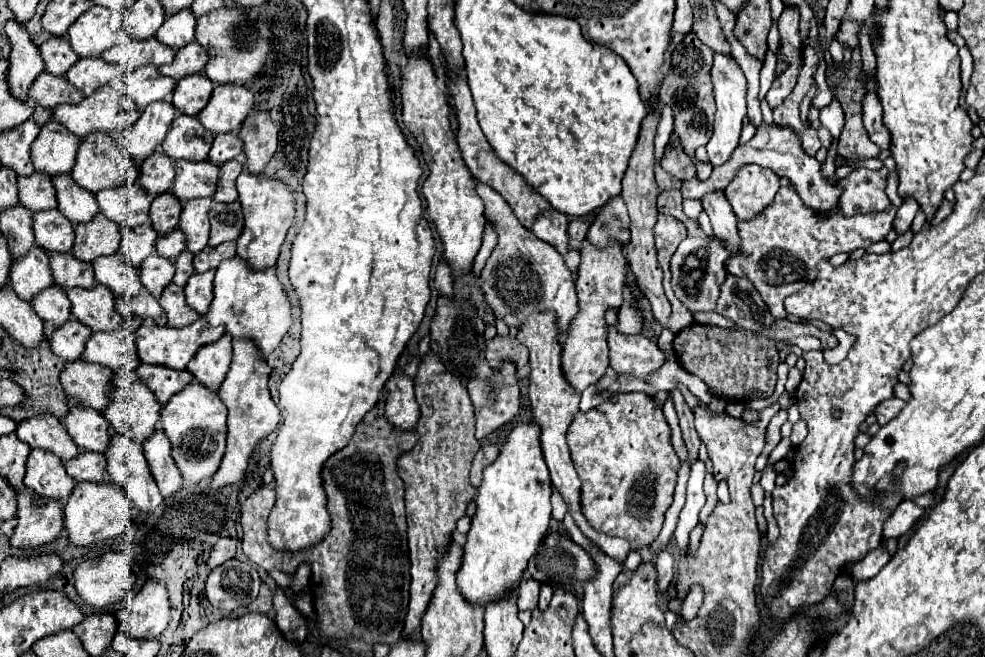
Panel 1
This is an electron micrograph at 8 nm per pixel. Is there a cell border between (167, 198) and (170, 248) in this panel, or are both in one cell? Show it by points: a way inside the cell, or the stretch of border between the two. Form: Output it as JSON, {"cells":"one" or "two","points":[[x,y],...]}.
{"cells":"two","points":[[159,236],[169,234],[169,232],[175,231],[175,228],[178,227]]}

